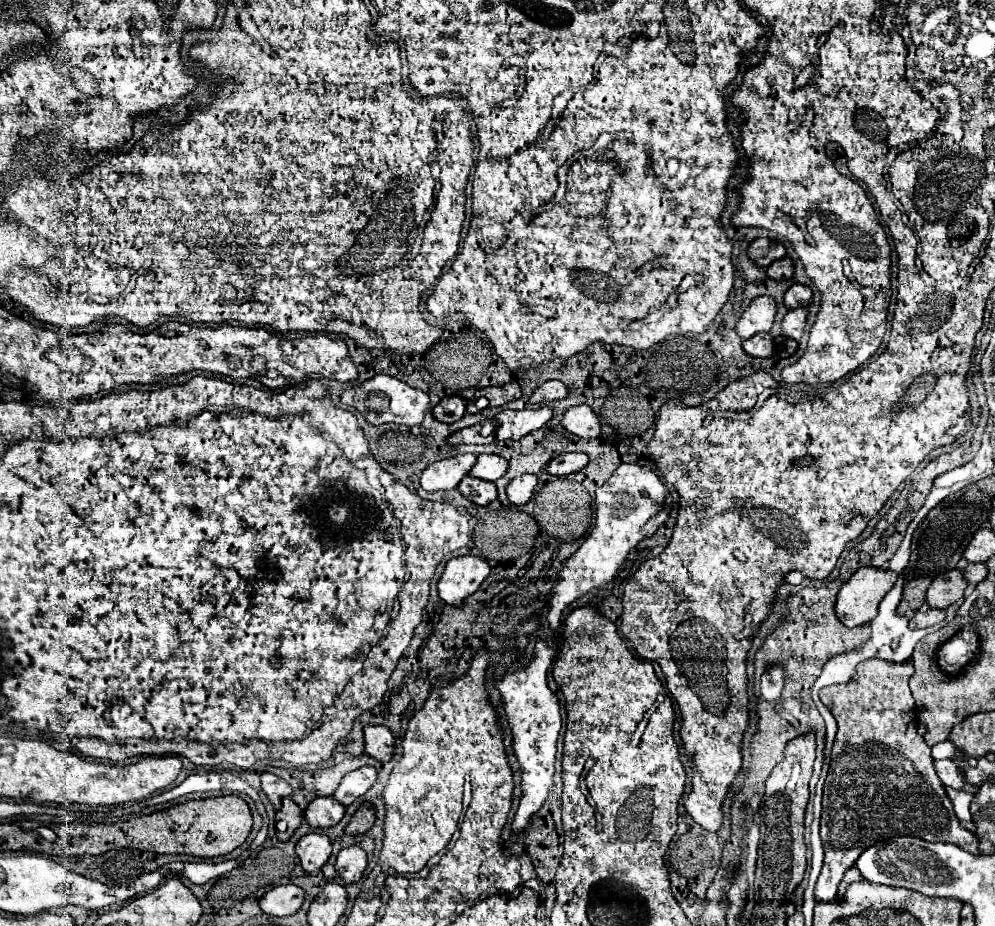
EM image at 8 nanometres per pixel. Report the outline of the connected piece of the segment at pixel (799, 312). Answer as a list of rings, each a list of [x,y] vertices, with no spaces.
[[[791,309],[781,323],[781,329],[787,337],[791,339],[801,339],[803,329],[805,329],[805,317],[807,317],[807,309]]]

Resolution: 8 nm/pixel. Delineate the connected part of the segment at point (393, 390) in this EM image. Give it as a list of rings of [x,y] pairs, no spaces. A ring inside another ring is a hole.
[[[375,375],[355,387],[349,387],[341,395],[341,403],[355,407],[367,423],[383,425],[383,423],[403,423],[403,425],[417,425],[423,421],[423,415],[429,407],[429,395],[421,389],[409,387],[407,383],[389,377],[389,375]]]

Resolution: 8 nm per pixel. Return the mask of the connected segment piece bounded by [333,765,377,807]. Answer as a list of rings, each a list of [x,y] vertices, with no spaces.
[[[369,765],[359,767],[359,769],[347,773],[341,779],[341,783],[339,783],[337,791],[333,793],[333,797],[335,797],[335,801],[339,801],[339,803],[343,803],[347,807],[357,797],[361,797],[375,783],[375,779],[377,779],[377,769],[375,767],[369,767]]]

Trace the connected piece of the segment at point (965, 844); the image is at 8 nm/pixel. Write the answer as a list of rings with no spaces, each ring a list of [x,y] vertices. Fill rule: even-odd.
[[[869,659],[865,663],[861,663],[857,667],[857,675],[851,683],[847,685],[833,685],[833,687],[827,687],[819,693],[823,705],[835,715],[837,719],[837,725],[839,725],[839,731],[837,731],[837,737],[835,737],[835,745],[833,745],[833,753],[831,753],[831,763],[829,763],[829,773],[827,773],[827,779],[825,779],[825,787],[823,787],[823,813],[821,813],[821,841],[823,841],[823,849],[825,849],[825,859],[823,859],[823,869],[819,873],[819,879],[817,879],[817,885],[815,885],[815,901],[819,903],[831,903],[835,901],[835,895],[837,895],[837,887],[845,875],[847,869],[851,869],[855,865],[855,859],[859,859],[859,855],[871,847],[873,843],[879,843],[879,839],[885,839],[885,837],[891,837],[891,835],[915,835],[915,837],[921,837],[925,841],[943,841],[943,843],[955,843],[959,845],[961,849],[969,851],[969,853],[979,853],[977,849],[977,837],[969,831],[969,829],[963,829],[955,817],[955,811],[953,811],[953,805],[949,801],[949,797],[945,795],[945,787],[941,785],[937,773],[935,773],[935,767],[933,767],[933,757],[931,757],[931,749],[929,745],[923,741],[921,735],[917,735],[917,711],[915,711],[915,699],[911,695],[911,689],[909,689],[909,677],[913,675],[913,663],[907,661],[907,663],[889,663],[889,661],[883,661],[883,659]]]

